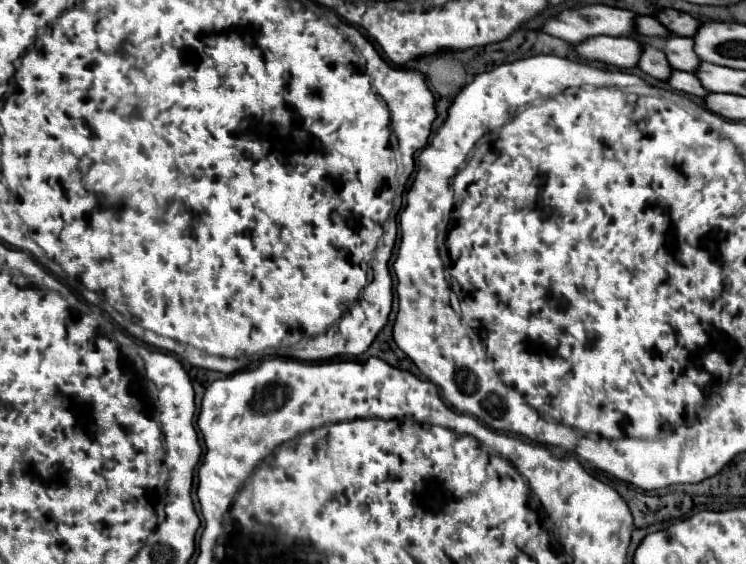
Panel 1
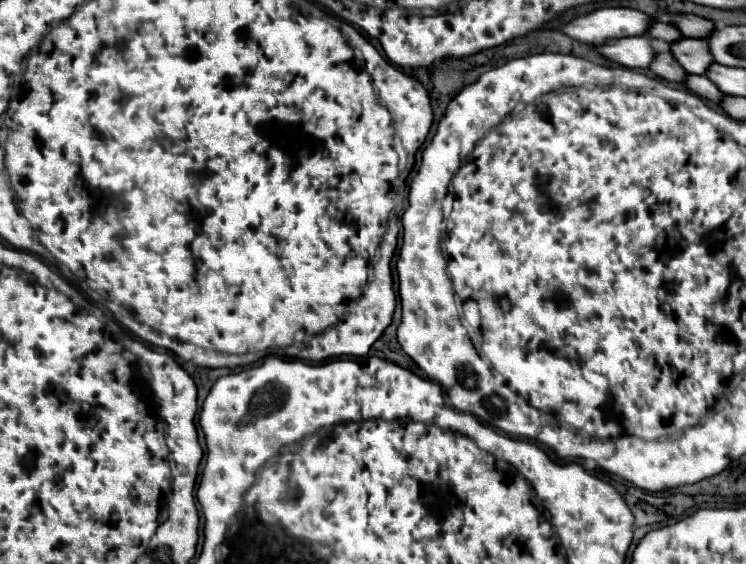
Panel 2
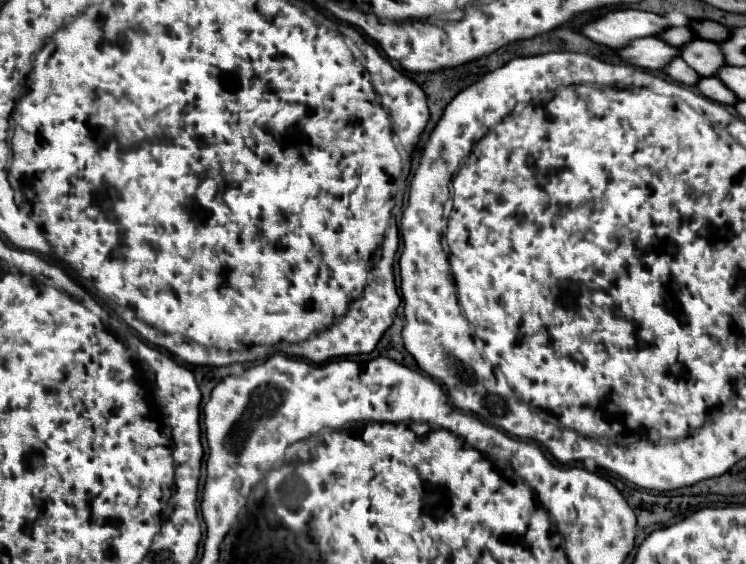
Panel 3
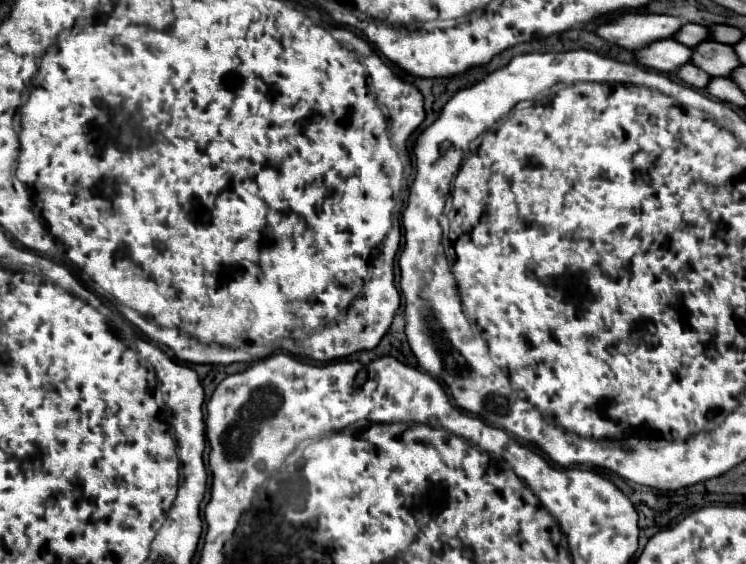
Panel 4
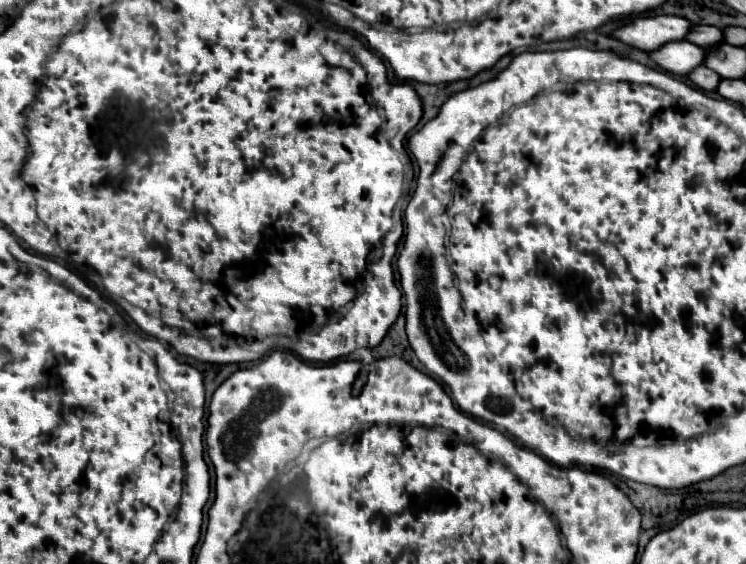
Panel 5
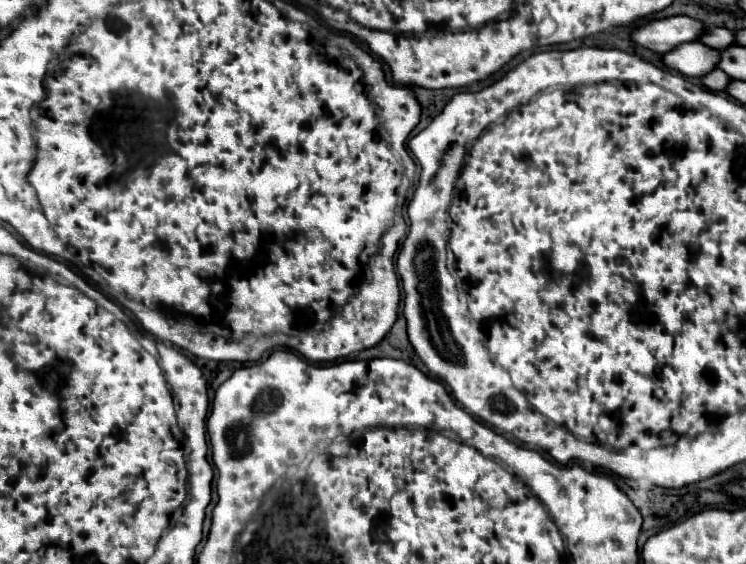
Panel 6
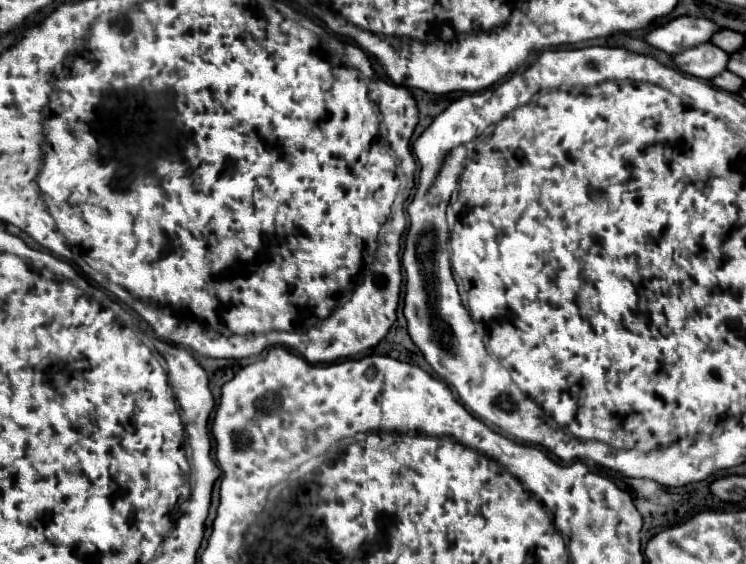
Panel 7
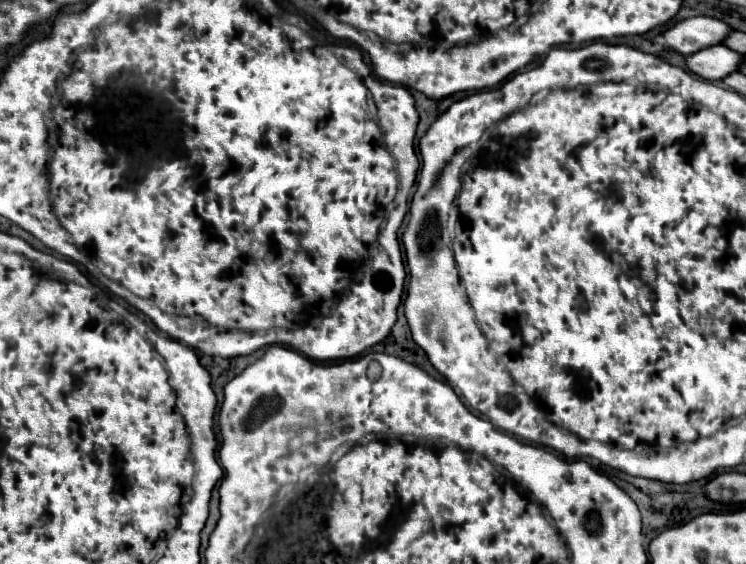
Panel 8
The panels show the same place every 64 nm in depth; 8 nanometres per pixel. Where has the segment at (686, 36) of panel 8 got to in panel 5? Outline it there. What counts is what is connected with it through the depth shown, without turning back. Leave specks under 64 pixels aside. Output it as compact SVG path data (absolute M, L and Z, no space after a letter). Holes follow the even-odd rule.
M642 16L634 18L630 24L618 28L614 38L628 46L654 52L668 42L678 42L686 38L694 24L682 16Z

